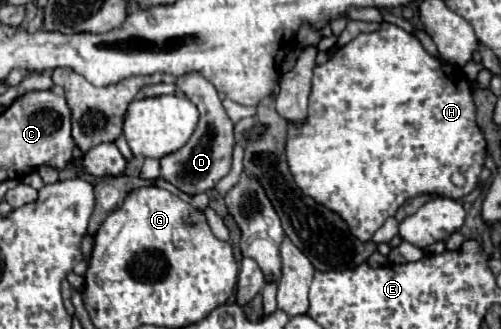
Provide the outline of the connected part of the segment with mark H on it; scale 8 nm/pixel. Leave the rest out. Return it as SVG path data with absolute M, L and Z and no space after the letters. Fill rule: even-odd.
M381 24L381 30L377 32L369 32L369 34L359 34L355 40L351 40L347 46L339 48L323 66L315 68L313 74L313 90L311 90L311 100L309 100L309 116L307 122L301 128L295 128L293 124L289 124L289 136L287 136L287 162L291 168L291 174L295 178L295 182L299 184L299 188L311 196L313 200L319 200L319 204L331 208L333 212L339 212L339 216L343 216L343 220L347 220L351 234L357 236L359 240L367 242L373 238L375 230L383 226L383 222L393 216L399 206L419 194L439 194L439 196L447 196L453 200L459 200L467 194L473 192L473 188L477 186L477 178L479 172L483 170L483 162L485 162L485 138L481 128L475 122L475 104L473 104L473 96L471 96L471 88L469 82L463 78L461 68L449 66L447 62L433 58L425 52L425 48L421 46L421 42L401 30L395 24ZM459 172L465 178L463 186L455 186L451 182L451 176Z

